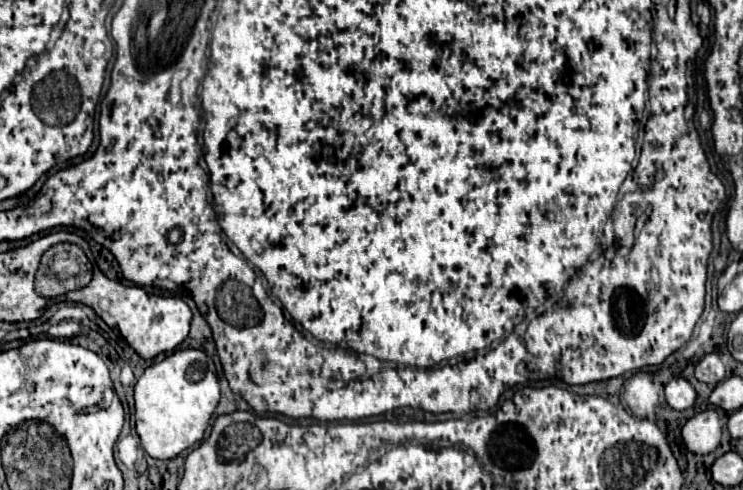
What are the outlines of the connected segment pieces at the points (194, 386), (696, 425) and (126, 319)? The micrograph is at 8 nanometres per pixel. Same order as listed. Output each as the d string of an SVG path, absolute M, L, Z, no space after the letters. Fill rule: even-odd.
M183 349L149 365L135 385L135 423L143 449L155 459L173 459L201 441L219 403L219 391L215 365L205 351Z
M715 409L701 411L699 415L691 417L685 423L681 435L683 435L683 441L685 441L689 451L693 451L697 455L711 453L721 441L719 413Z
M97 266L93 267L89 285L67 293L64 299L89 305L111 329L119 329L119 333L143 359L153 359L159 353L173 351L177 345L181 345L189 333L189 321L193 317L183 299L153 295L137 285L121 285L107 279Z

